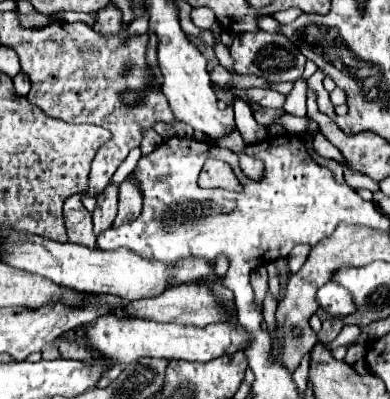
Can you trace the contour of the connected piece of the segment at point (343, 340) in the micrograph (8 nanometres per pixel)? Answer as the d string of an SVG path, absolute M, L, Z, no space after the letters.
M346 325L339 335L331 343L327 344L327 349L333 350L339 346L346 346L354 342L361 333L361 328L356 325Z

